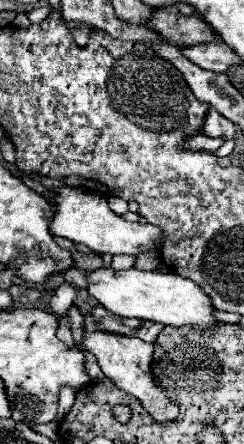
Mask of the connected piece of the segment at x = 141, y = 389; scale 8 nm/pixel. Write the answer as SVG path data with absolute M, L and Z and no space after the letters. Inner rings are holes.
M93 332L93 334L85 334L83 338L85 338L87 350L95 354L103 374L119 390L135 396L143 404L143 408L151 414L153 420L163 424L163 422L171 422L171 420L179 418L179 406L171 398L167 398L163 394L163 390L157 386L157 382L153 380L153 372L151 372L153 344L147 344L133 336L115 336L115 334L107 334L107 332Z

